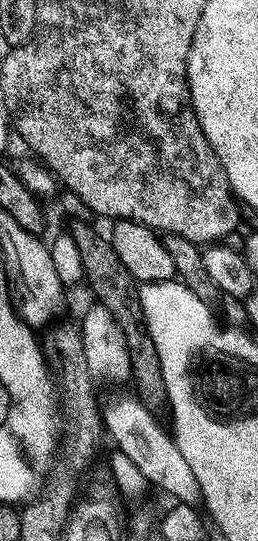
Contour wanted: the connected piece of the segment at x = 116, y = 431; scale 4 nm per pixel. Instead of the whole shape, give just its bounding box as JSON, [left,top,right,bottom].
[102,395,201,506]

